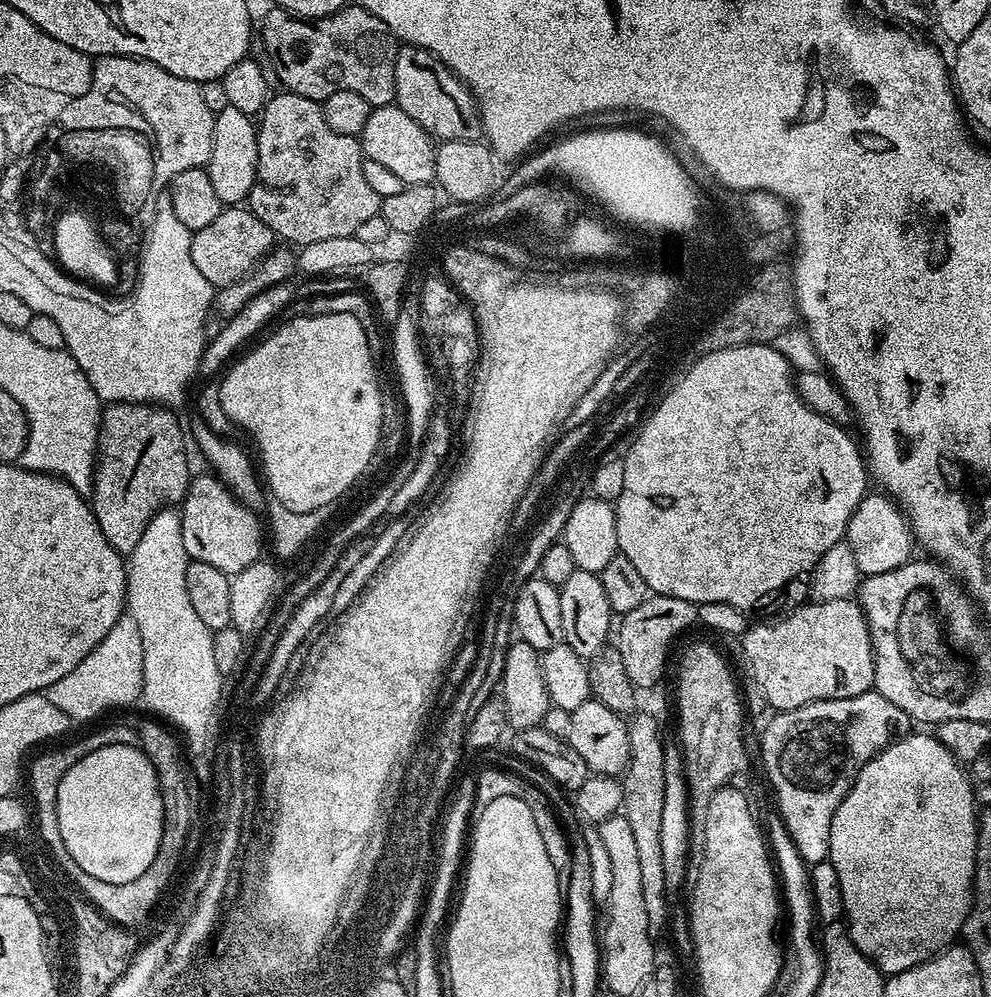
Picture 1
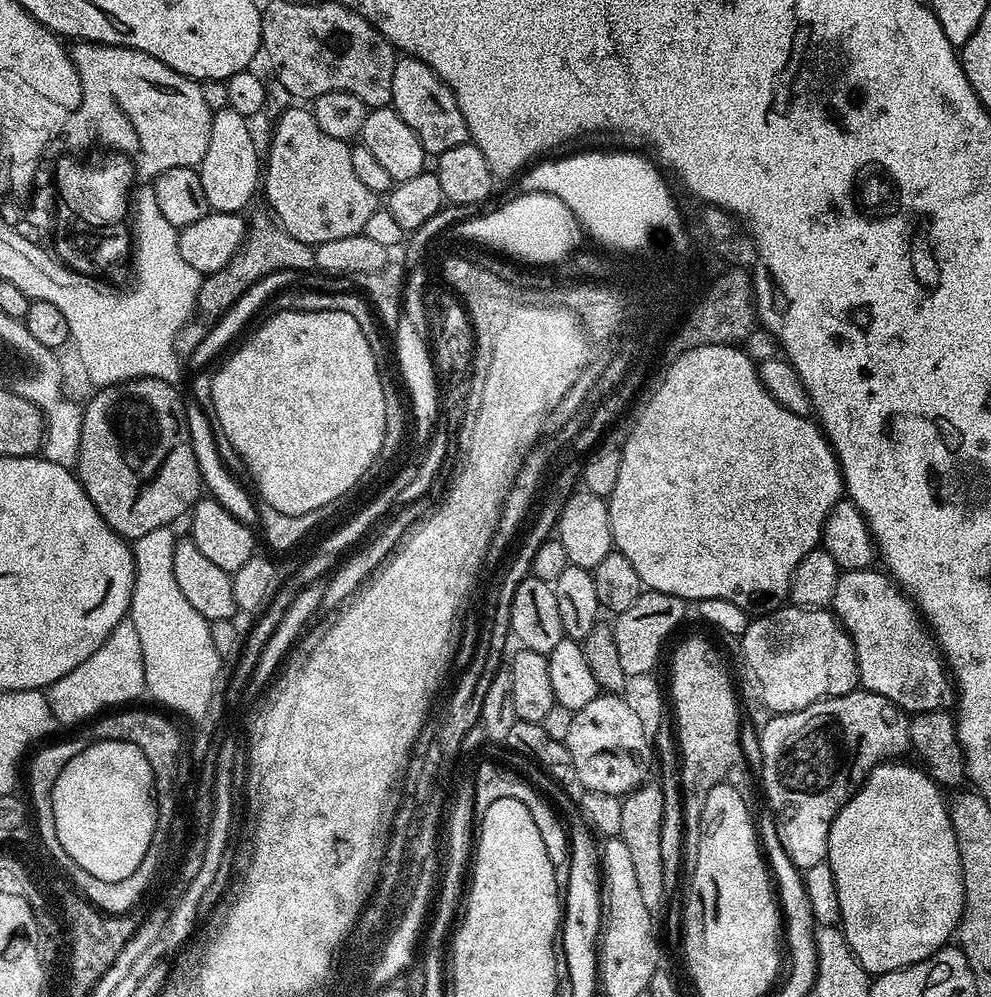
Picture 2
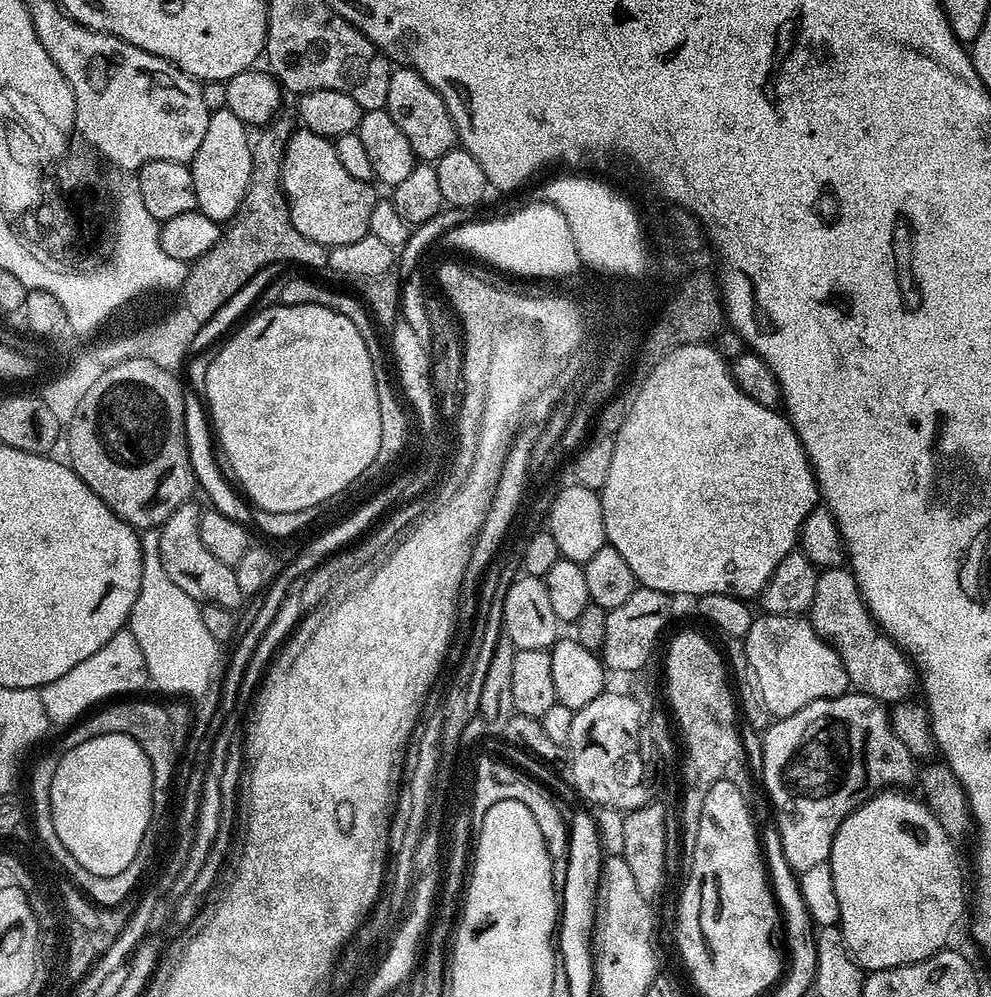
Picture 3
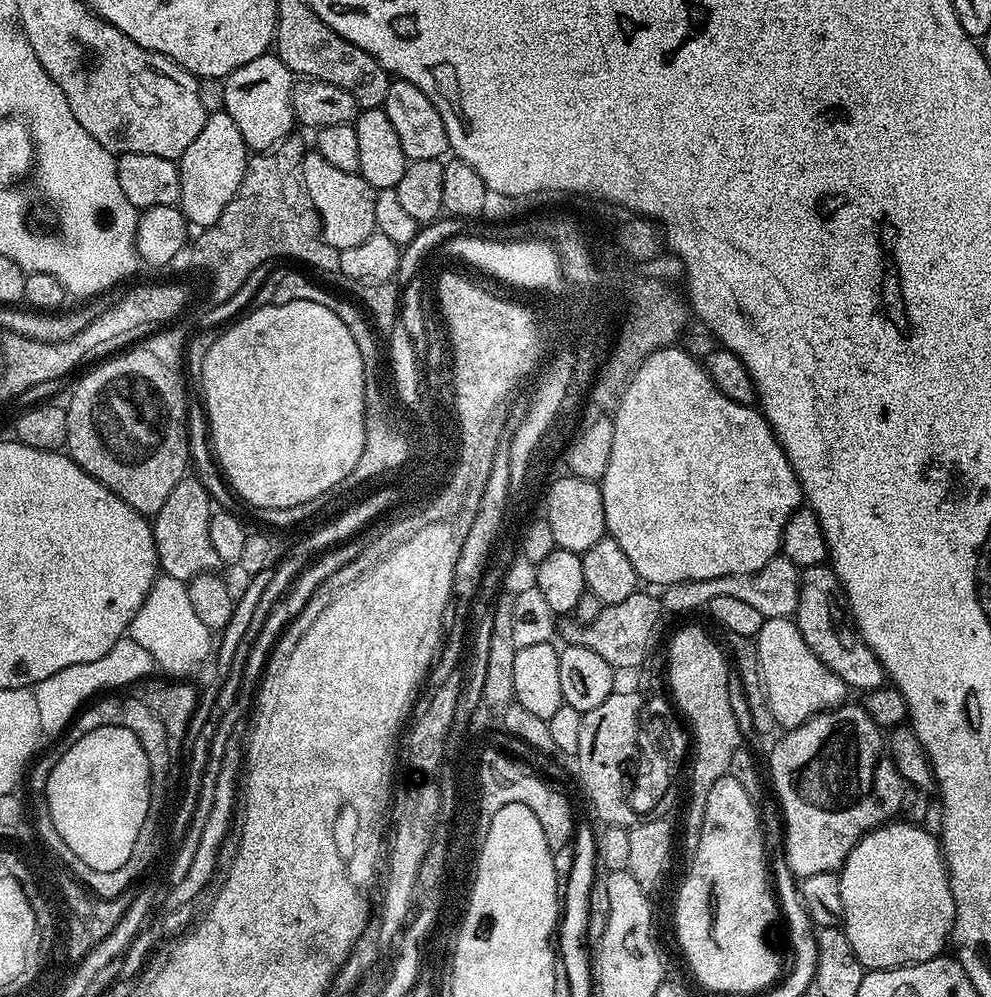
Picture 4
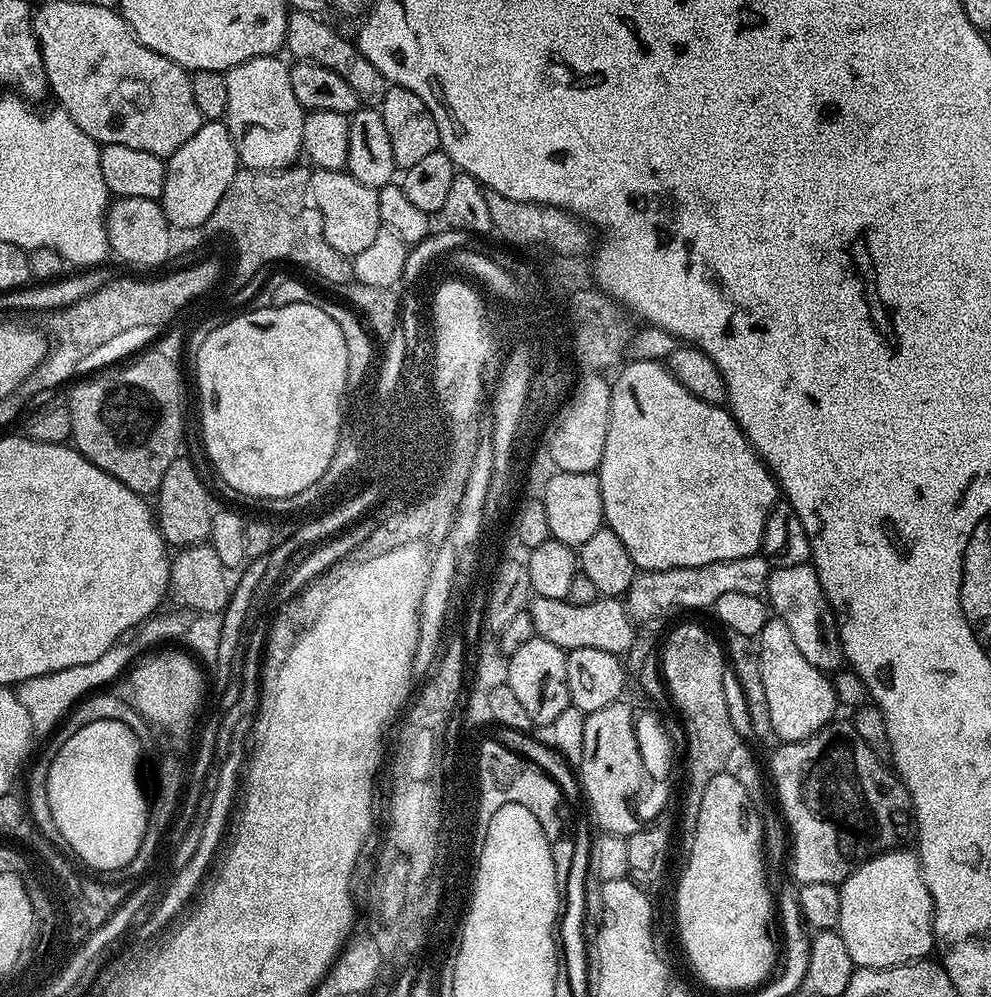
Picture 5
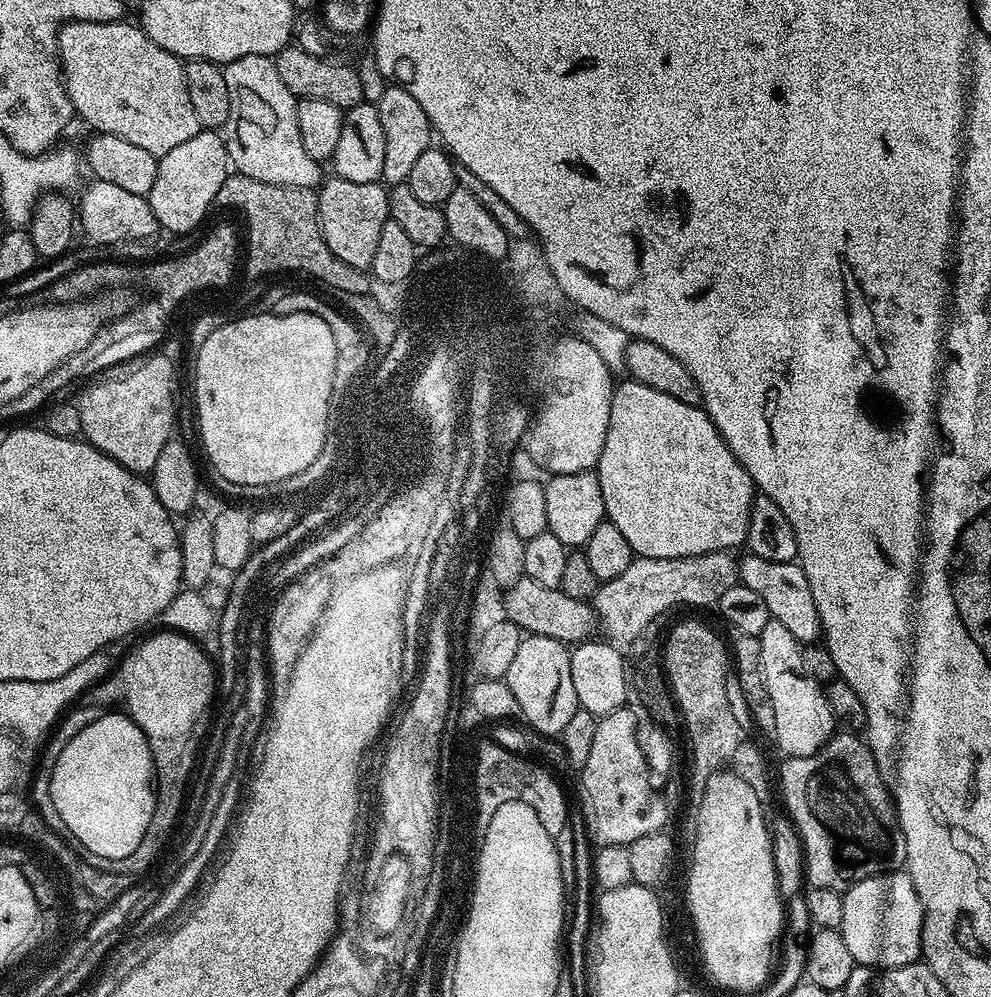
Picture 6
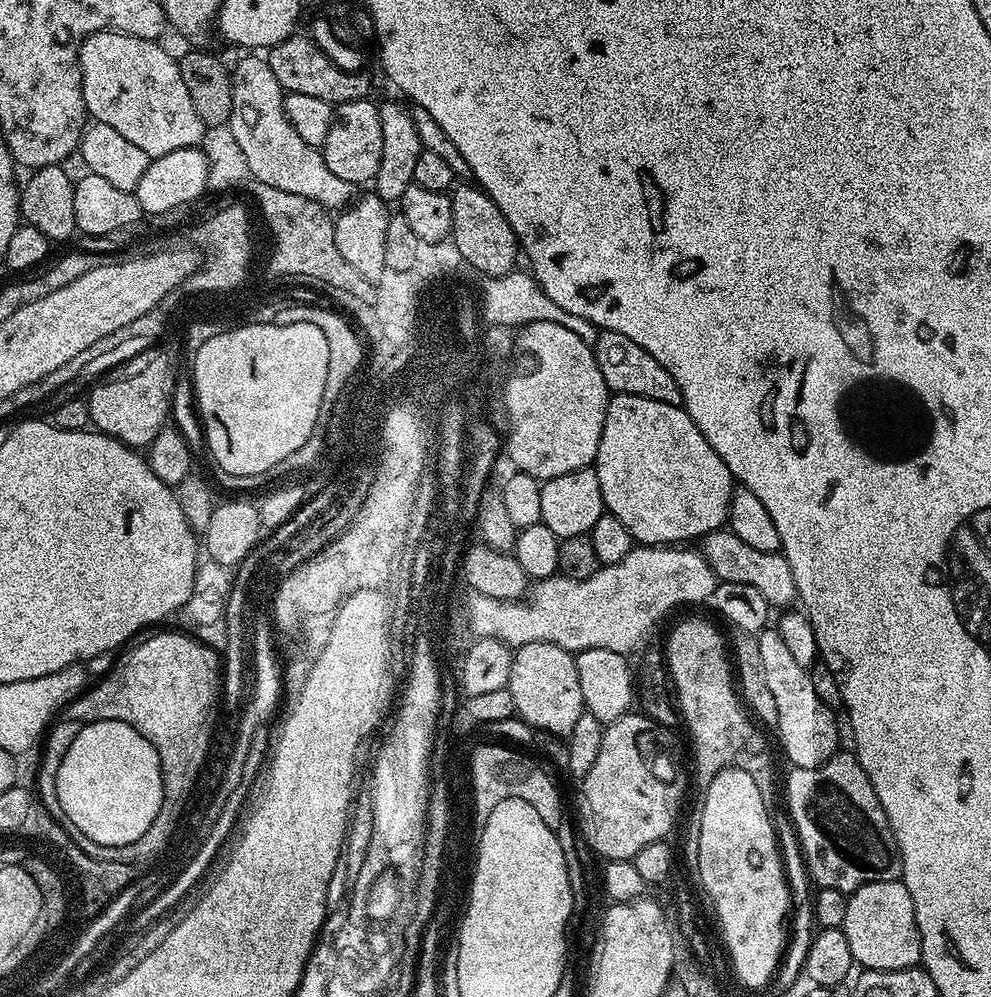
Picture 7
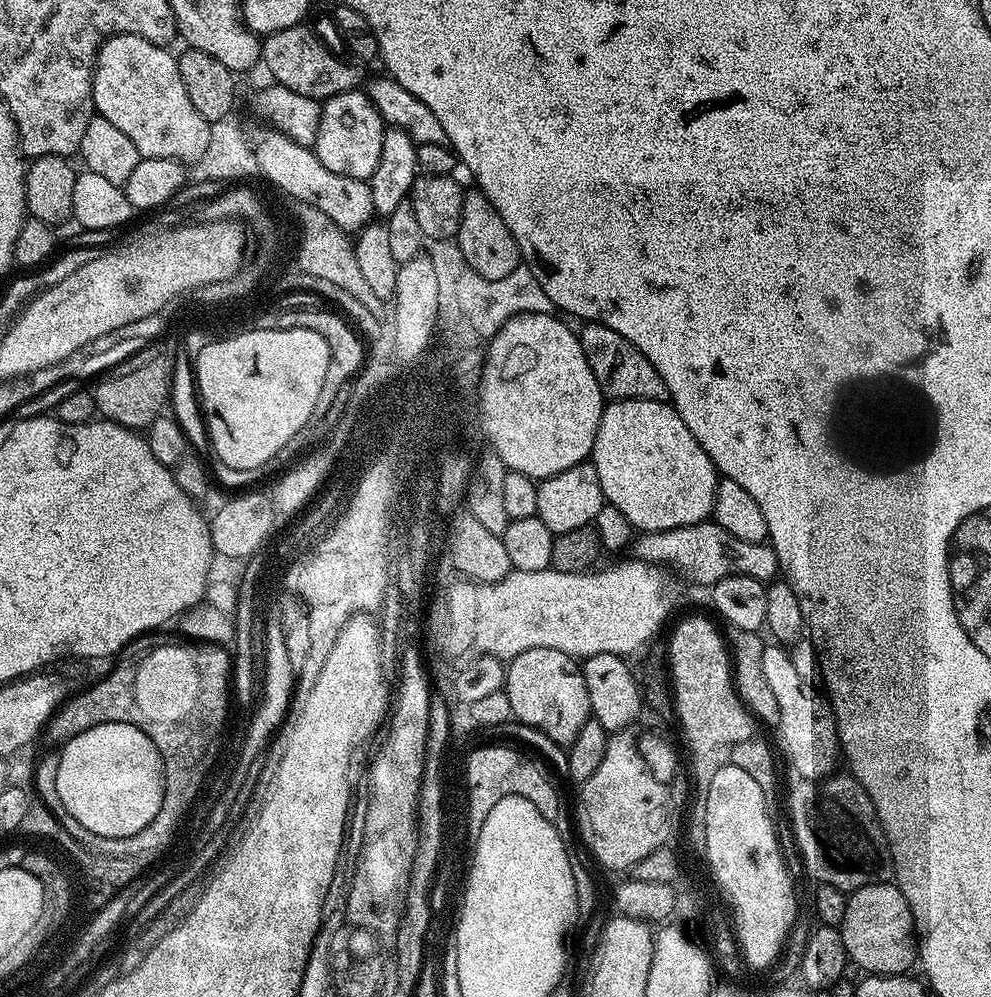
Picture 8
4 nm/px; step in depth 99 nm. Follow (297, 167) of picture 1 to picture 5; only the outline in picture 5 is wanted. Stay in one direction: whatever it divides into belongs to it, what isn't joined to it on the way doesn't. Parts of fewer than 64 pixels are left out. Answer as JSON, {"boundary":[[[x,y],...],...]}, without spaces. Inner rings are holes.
{"boundary":[[[315,169],[308,177],[308,186],[312,200],[320,212],[320,221],[324,227],[324,237],[338,254],[354,258],[367,250],[381,228],[378,214],[378,191],[358,182],[347,170]]]}

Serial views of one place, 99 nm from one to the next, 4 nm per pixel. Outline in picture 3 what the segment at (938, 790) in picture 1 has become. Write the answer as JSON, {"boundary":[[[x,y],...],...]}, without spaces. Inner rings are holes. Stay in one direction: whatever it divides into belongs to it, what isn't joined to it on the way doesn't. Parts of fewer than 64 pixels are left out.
{"boundary":[[[881,790],[875,796],[865,800],[860,807],[856,808],[838,826],[834,834],[832,849],[828,855],[826,863],[832,867],[834,874],[834,891],[838,893],[838,910],[840,911],[839,929],[844,936],[844,944],[848,951],[852,953],[853,960],[860,965],[861,969],[868,972],[881,972],[887,968],[901,968],[914,962],[922,962],[930,958],[935,952],[941,951],[944,944],[952,936],[952,931],[956,928],[956,923],[960,920],[960,915],[964,912],[964,872],[960,869],[960,860],[956,857],[957,845],[942,830],[938,818],[927,806],[923,799],[915,800],[912,796],[907,796],[904,790]]]}

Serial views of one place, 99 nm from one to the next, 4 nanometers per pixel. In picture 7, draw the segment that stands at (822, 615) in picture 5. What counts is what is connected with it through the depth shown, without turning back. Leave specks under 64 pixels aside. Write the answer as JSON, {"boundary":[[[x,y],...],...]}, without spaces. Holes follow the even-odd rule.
{"boundary":[[[730,530],[712,532],[703,537],[702,555],[707,558],[709,566],[714,570],[717,581],[746,582],[746,586],[754,586],[762,593],[762,598],[776,610],[784,610],[788,604],[797,599],[794,586],[794,574],[790,574],[790,562],[780,552],[754,550],[754,546],[746,546],[742,538],[738,538]]]}

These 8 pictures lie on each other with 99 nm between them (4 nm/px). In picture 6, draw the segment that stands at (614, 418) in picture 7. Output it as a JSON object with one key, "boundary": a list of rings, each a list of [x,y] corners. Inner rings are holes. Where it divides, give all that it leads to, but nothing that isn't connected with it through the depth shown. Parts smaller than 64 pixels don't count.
{"boundary":[[[637,380],[625,381],[613,387],[606,446],[594,469],[602,486],[605,517],[622,530],[637,557],[690,558],[741,547],[748,539],[750,506],[758,494],[742,462],[734,458],[703,407],[678,402]]]}

